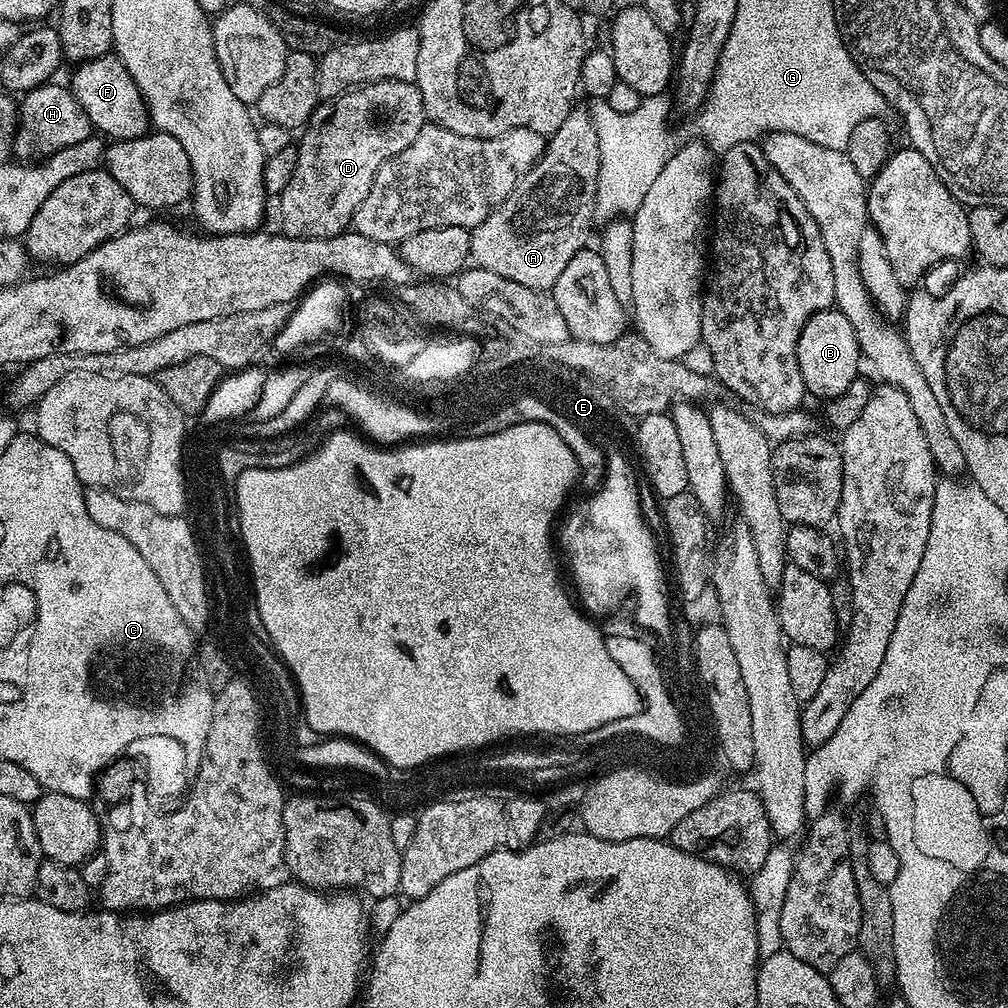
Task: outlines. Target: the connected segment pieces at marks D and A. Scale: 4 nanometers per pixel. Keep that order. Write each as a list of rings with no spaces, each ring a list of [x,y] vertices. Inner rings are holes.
[[[379,80],[373,84],[361,84],[359,88],[349,88],[341,96],[321,103],[313,112],[311,120],[303,129],[300,144],[296,148],[296,165],[290,182],[286,182],[286,190],[278,198],[280,204],[280,228],[283,235],[299,240],[317,240],[318,238],[334,238],[338,234],[349,231],[358,206],[362,206],[362,198],[370,194],[370,186],[374,182],[374,174],[394,154],[402,154],[414,138],[418,138],[418,130],[426,123],[422,94],[415,83],[406,80]]]
[[[573,107],[572,113],[566,118],[566,122],[562,122],[562,126],[558,126],[558,130],[547,137],[544,153],[540,155],[540,160],[535,166],[517,182],[514,186],[514,190],[510,190],[510,194],[507,198],[505,198],[478,227],[471,229],[471,263],[477,268],[485,268],[486,270],[493,272],[493,274],[502,274],[502,278],[511,278],[514,282],[519,282],[522,286],[530,286],[539,292],[548,292],[551,290],[554,286],[554,282],[558,282],[559,276],[562,275],[562,270],[566,270],[566,265],[570,262],[570,258],[574,258],[574,254],[578,254],[589,243],[588,235],[591,234],[592,224],[594,225],[594,221],[596,220],[596,187],[598,186],[599,161],[598,133],[594,131],[592,115],[589,114],[587,107]]]

